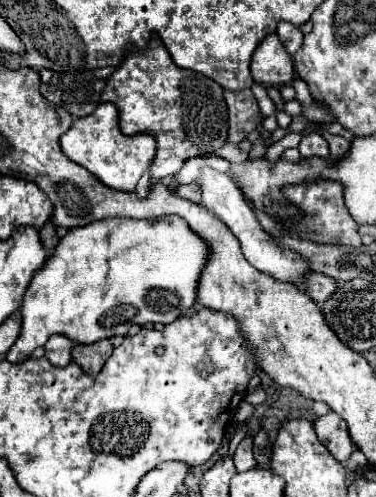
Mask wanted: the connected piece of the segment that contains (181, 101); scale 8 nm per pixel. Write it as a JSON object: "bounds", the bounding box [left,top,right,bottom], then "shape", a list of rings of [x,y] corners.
{"bounds":[102,37,228,183],"shape":[[[152,37],[146,49],[126,53],[116,71],[106,79],[102,101],[118,107],[124,135],[148,131],[156,137],[158,157],[154,157],[150,167],[152,183],[176,175],[186,159],[208,155],[228,139],[228,113],[222,87],[200,73],[178,67],[158,37]]]}

